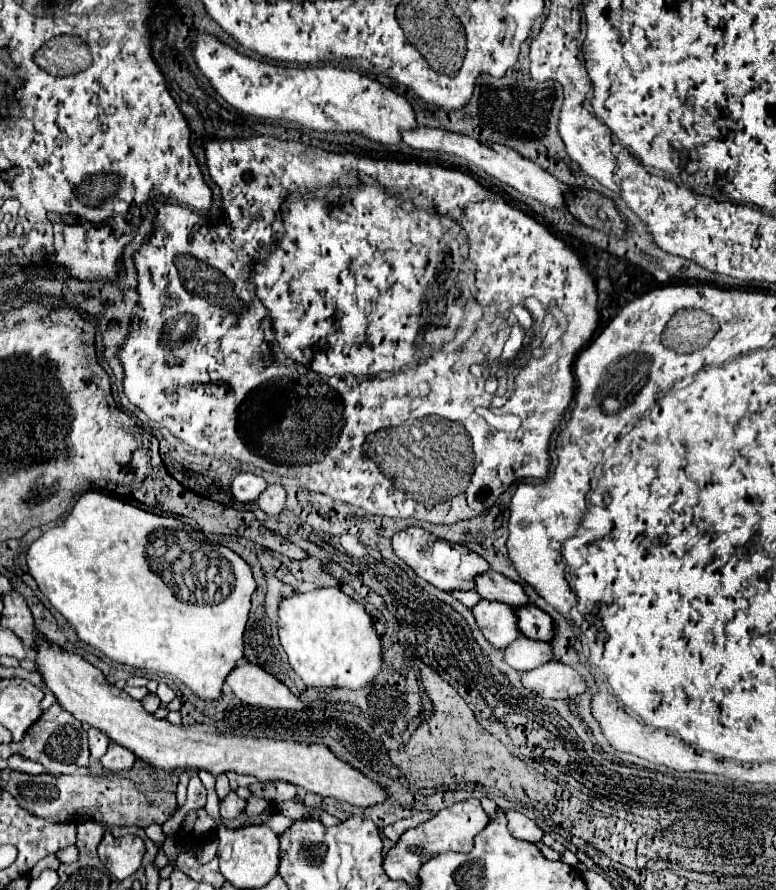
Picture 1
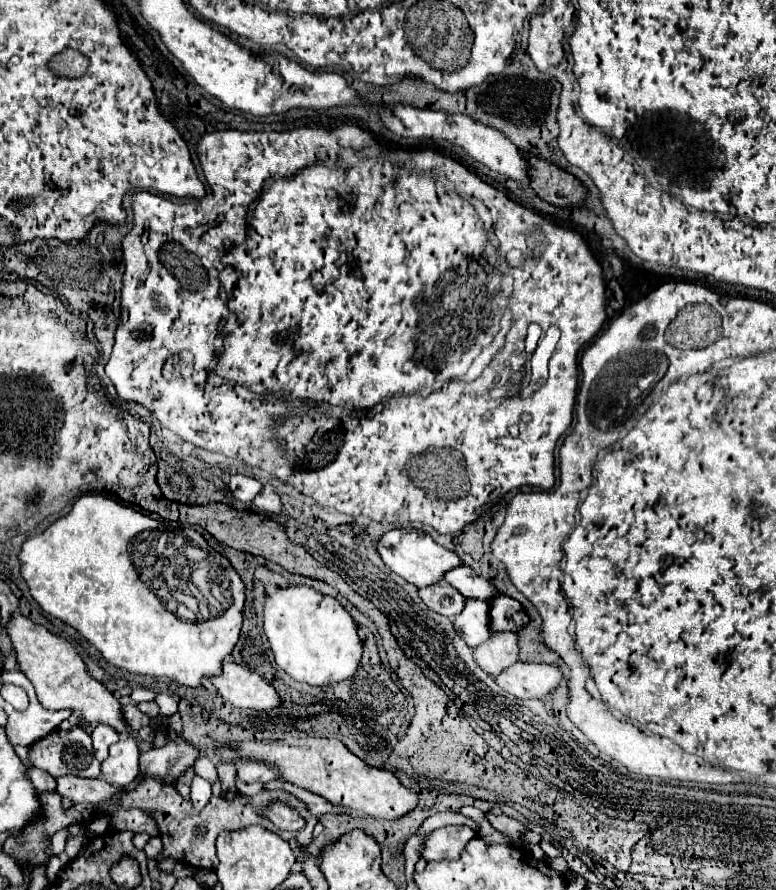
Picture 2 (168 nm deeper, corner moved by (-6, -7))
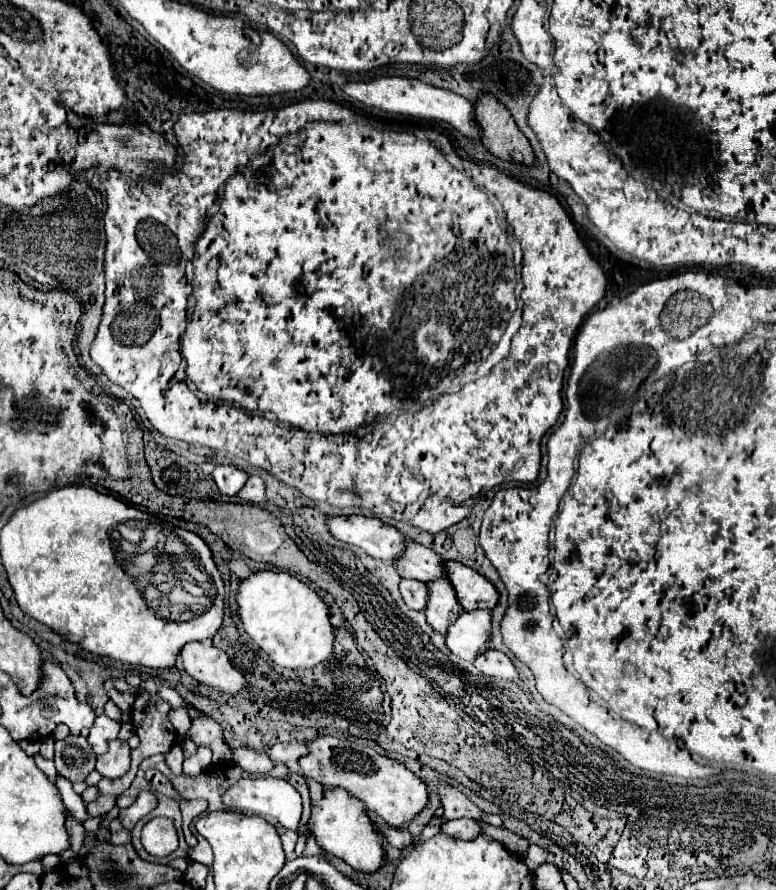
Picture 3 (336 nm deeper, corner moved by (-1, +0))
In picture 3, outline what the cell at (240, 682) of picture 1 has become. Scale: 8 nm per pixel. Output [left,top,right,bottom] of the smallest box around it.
[180,641,246,695]

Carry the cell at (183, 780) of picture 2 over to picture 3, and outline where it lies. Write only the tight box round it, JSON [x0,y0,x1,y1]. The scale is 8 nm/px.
[166,743,184,775]

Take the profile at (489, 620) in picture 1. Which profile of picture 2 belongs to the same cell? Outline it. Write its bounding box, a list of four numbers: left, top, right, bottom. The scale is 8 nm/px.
[453,598,491,648]

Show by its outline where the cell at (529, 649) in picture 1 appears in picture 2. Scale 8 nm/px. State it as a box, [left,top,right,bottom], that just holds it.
[473,632,519,676]

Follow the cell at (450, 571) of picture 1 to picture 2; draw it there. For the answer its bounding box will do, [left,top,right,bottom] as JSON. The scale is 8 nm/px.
[375,528,461,588]

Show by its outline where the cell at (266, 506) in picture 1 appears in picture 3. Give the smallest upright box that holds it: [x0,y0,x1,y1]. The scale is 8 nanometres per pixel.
[238,475,266,505]

